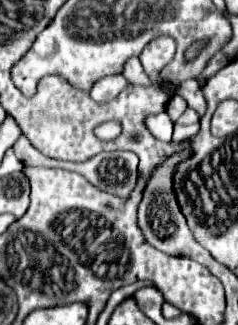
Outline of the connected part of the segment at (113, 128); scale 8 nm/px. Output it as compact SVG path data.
M110 120L110 122L104 122L104 124L96 126L96 128L94 128L94 134L96 134L100 140L112 140L112 138L116 138L116 136L120 134L120 130L122 130L120 122Z

